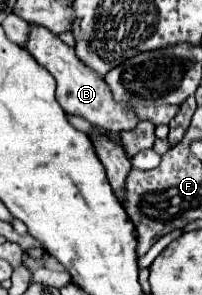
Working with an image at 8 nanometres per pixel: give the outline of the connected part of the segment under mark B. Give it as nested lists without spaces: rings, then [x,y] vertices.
[[[31,25],[31,33],[29,33],[29,41],[25,47],[41,67],[45,67],[57,81],[57,101],[59,105],[65,109],[65,113],[69,115],[77,115],[77,117],[85,117],[89,123],[107,129],[107,131],[131,131],[137,127],[139,119],[135,117],[135,113],[131,113],[131,109],[127,109],[127,105],[119,105],[113,97],[111,97],[111,89],[105,83],[103,77],[99,77],[99,73],[95,73],[91,67],[83,65],[77,59],[77,53],[73,47],[65,45],[57,35],[49,33],[47,29],[39,27],[39,25]]]

